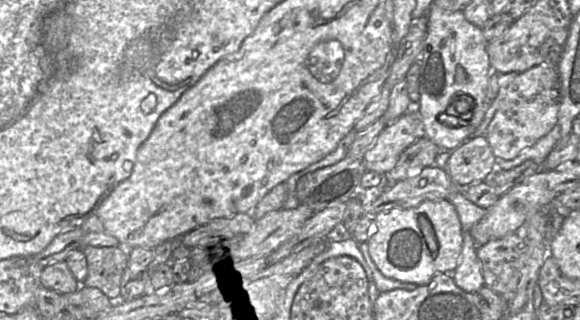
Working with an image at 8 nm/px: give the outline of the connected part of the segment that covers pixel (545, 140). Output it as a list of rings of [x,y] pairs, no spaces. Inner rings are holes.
[[[556,124],[552,130],[541,137],[535,144],[522,150],[514,159],[504,160],[496,158],[495,168],[501,170],[509,170],[526,160],[533,160],[539,167],[542,164],[556,143],[561,139],[560,127]]]

